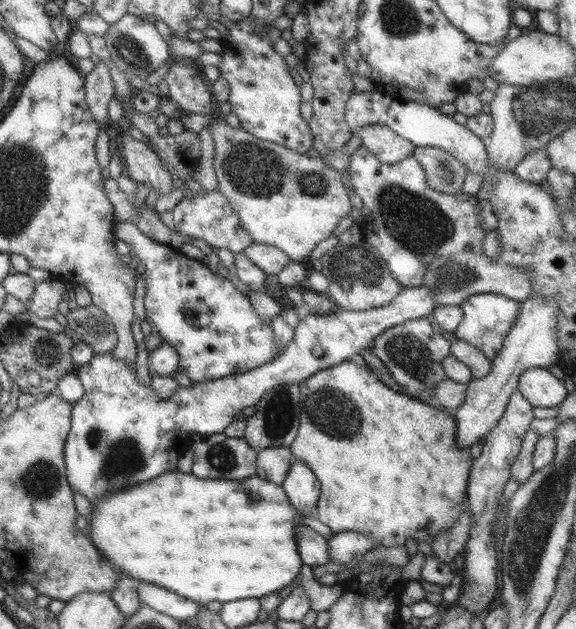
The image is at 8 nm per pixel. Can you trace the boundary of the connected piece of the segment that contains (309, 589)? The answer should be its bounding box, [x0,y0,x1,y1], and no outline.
[300,562,343,611]

